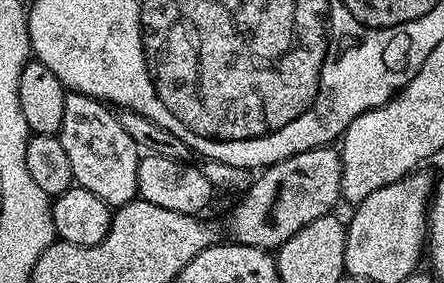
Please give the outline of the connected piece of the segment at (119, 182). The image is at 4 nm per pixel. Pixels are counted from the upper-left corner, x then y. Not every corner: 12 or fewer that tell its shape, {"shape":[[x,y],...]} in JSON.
{"shape":[[69,91],[58,135],[73,181],[137,199],[142,149],[105,101]]}

